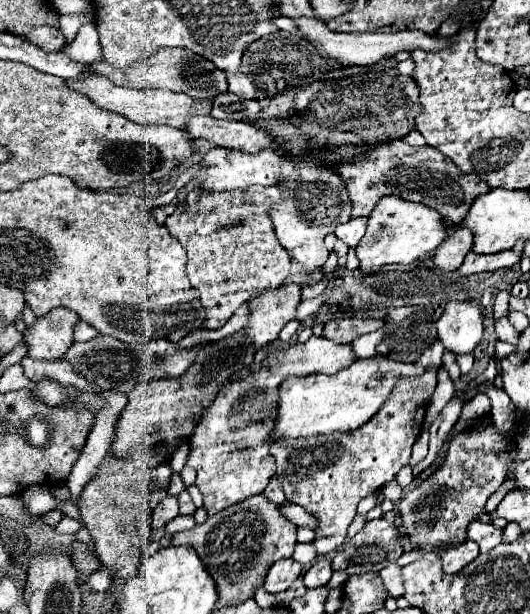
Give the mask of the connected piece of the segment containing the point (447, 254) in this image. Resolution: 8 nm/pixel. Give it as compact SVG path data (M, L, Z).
M457 229L449 239L445 239L435 253L435 265L443 271L455 271L461 267L465 255L473 247L473 233L469 229Z

